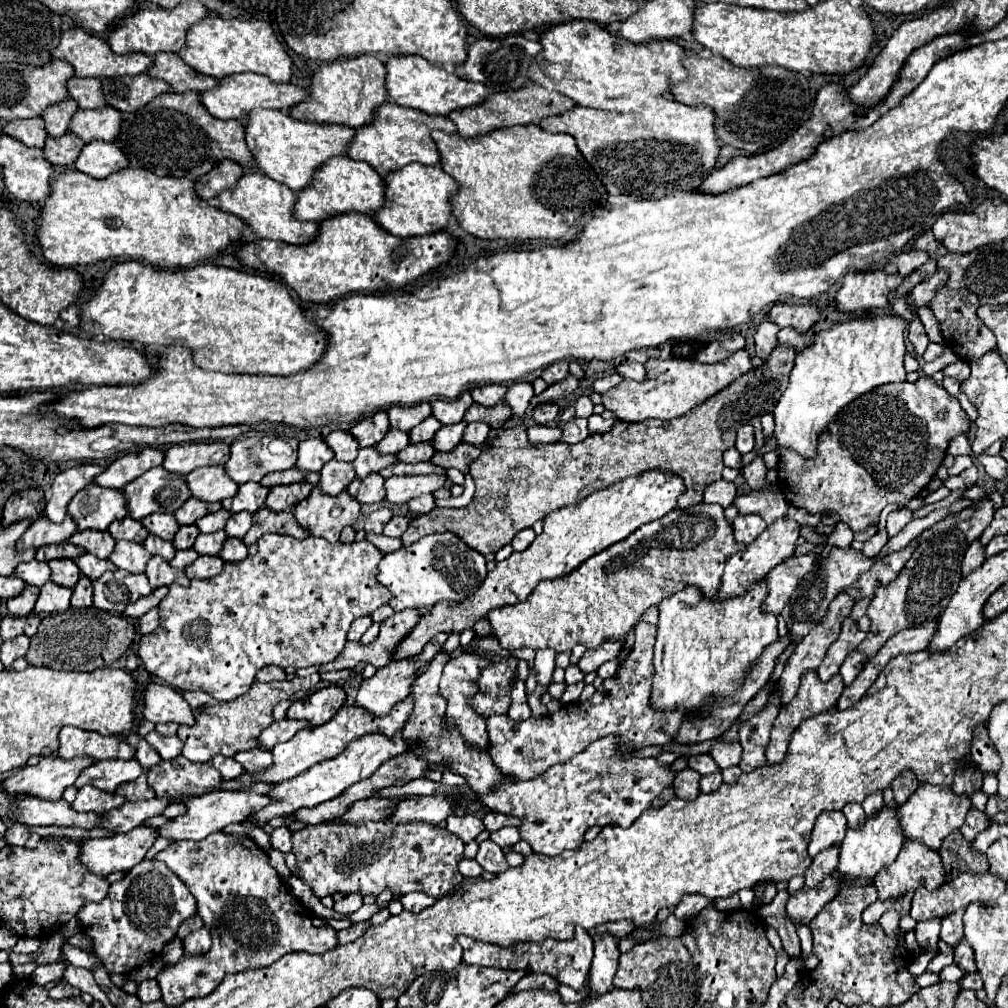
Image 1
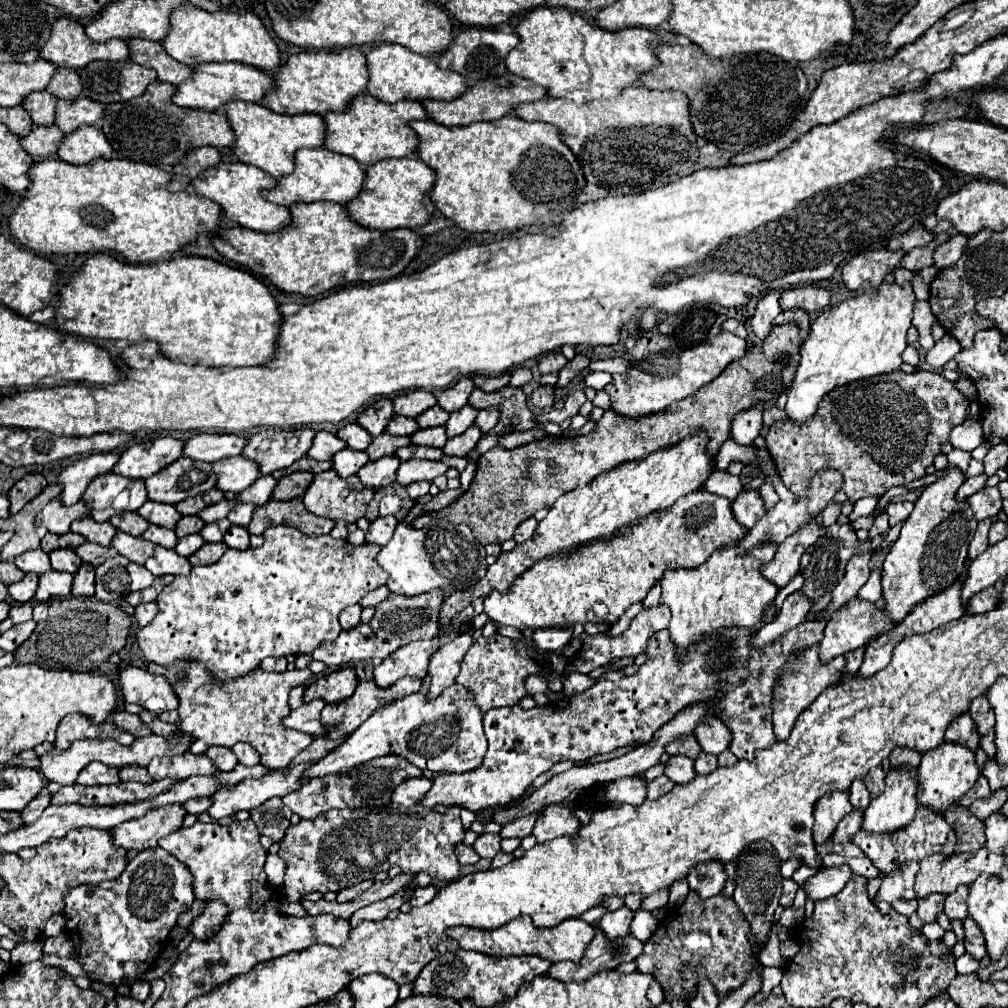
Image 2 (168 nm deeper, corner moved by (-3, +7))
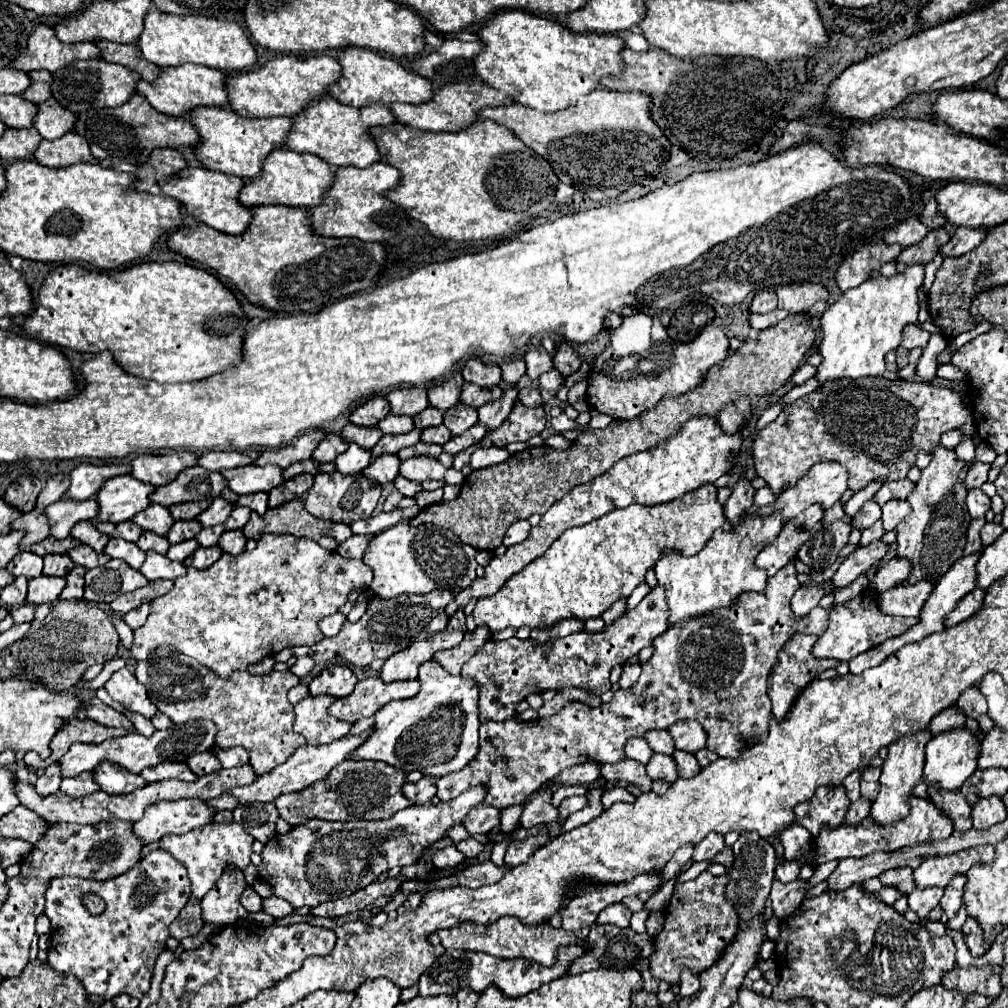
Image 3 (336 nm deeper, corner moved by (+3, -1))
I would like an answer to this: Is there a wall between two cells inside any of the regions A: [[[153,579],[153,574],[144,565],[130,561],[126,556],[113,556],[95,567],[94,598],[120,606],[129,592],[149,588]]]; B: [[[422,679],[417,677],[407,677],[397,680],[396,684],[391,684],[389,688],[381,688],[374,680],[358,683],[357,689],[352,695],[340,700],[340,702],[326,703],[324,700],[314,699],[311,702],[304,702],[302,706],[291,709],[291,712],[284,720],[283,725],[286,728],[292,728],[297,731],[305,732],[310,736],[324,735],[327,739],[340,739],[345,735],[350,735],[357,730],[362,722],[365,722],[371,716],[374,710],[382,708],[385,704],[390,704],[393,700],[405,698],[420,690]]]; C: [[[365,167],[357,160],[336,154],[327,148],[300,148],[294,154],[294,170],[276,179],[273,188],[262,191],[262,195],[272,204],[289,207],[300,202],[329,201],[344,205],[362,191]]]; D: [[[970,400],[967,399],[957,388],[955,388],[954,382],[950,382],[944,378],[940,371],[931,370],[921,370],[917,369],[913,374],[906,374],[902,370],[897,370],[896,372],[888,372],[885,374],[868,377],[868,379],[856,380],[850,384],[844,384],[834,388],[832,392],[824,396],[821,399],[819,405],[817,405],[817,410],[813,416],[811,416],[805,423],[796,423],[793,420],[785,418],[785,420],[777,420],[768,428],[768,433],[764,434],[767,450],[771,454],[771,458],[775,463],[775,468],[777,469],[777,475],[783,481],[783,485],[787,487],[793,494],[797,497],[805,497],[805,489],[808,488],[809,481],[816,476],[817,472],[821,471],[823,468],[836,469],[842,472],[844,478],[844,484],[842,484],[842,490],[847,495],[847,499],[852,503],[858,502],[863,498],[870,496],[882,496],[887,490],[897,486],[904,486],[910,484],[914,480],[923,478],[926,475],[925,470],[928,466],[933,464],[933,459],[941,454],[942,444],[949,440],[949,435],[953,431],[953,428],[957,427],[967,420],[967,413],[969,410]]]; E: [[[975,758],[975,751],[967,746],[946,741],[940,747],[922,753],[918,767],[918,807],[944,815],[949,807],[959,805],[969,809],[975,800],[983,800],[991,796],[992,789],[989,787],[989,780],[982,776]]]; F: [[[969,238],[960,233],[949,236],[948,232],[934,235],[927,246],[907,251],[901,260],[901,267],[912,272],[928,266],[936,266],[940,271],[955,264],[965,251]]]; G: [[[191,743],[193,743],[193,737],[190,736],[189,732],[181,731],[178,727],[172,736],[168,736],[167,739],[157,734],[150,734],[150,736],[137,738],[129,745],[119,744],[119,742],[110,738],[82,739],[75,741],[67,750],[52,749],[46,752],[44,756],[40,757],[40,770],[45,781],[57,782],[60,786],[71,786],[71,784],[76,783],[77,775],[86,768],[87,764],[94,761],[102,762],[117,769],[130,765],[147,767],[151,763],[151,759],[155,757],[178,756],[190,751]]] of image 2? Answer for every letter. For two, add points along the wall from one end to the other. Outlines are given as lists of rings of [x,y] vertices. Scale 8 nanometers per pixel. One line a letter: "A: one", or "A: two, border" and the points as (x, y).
A: one
B: two, border (326, 703), (320, 711), (321, 725), (325, 729), (324, 735)
C: one
D: one
E: two, border (981, 774), (956, 802), (957, 804)
F: two, border (949, 236), (934, 250), (932, 256), (934, 264)
G: one

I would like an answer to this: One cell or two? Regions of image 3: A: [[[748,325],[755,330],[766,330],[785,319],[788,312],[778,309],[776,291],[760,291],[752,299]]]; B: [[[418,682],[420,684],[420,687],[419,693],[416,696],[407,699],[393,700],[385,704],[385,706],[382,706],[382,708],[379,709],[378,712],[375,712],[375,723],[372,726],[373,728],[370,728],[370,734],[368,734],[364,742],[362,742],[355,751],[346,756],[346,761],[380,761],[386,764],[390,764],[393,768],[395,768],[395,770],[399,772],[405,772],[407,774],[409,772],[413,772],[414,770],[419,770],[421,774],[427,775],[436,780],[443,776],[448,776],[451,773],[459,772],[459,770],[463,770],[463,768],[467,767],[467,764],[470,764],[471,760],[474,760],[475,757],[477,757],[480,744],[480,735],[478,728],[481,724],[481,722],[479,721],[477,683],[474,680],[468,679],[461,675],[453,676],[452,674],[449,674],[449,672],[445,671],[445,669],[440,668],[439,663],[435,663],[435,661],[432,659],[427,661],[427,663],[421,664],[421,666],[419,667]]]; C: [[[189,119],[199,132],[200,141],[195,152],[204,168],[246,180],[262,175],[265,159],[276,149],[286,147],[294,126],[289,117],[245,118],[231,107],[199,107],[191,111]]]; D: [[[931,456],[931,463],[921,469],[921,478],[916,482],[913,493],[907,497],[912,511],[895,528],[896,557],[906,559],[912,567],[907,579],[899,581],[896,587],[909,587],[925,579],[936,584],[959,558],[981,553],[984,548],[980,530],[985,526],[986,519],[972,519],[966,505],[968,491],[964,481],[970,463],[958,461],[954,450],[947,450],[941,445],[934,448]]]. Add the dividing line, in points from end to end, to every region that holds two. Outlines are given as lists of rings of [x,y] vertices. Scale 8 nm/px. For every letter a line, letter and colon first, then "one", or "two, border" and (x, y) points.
A: two, border (777, 309), (766, 313), (750, 313)
B: one
C: one
D: two, border (972, 519), (966, 532), (966, 543), (963, 548), (964, 554)

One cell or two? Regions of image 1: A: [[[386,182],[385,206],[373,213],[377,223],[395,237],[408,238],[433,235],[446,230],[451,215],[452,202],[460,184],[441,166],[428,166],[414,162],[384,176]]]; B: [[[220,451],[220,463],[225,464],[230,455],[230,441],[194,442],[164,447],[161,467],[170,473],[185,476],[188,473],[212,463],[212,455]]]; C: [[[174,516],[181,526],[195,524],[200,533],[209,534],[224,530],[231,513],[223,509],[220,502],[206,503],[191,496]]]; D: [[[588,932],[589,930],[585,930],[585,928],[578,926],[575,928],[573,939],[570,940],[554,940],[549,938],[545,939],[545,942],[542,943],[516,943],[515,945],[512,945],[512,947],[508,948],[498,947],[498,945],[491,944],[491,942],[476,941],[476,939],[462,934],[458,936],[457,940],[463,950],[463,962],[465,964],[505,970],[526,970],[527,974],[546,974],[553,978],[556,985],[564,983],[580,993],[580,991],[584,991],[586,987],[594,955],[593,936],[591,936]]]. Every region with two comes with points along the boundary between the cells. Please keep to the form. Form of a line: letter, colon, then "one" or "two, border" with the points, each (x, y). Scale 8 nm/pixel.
A: one
B: one
C: two, border (221, 508), (202, 516), (194, 523)
D: one

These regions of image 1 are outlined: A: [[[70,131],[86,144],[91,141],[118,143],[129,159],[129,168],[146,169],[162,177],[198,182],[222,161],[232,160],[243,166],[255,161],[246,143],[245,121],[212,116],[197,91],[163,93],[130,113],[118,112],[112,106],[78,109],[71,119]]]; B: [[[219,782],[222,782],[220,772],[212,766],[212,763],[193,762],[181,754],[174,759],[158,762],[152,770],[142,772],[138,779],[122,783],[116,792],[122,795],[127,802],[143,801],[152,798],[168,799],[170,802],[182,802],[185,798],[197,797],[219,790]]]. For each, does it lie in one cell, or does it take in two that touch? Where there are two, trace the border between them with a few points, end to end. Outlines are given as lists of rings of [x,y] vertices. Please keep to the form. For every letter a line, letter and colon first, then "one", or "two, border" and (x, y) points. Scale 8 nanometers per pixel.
A: two, border (123, 113), (121, 130), (118, 133), (118, 142)
B: two, border (147, 772), (146, 782), (156, 797)

